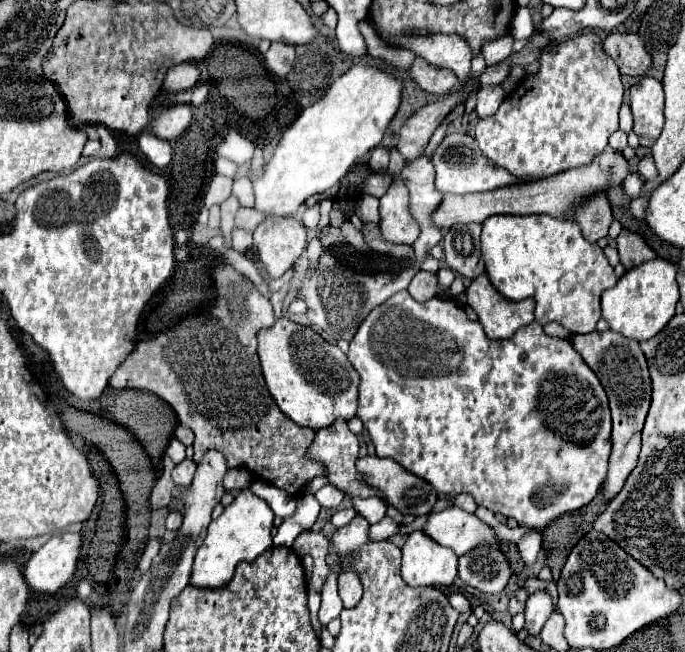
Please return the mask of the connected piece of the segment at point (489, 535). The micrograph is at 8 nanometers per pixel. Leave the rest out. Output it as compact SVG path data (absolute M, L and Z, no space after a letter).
M447 508L447 510L441 510L437 514L429 514L429 522L425 524L423 532L429 534L437 544L451 548L457 556L463 556L463 554L467 554L475 548L481 548L481 546L487 546L487 548L495 546L495 548L505 552L503 540L497 536L497 532L491 526L487 526L485 522L481 522L475 514L469 514L461 508Z

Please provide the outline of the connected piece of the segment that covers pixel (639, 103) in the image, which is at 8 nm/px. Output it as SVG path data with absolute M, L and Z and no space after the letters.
M643 76L637 84L631 86L629 106L635 120L633 132L639 138L649 138L649 140L641 140L641 146L653 146L665 122L661 82L653 76Z

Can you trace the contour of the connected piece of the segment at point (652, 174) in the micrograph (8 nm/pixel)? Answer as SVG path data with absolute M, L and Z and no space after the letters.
M653 156L641 158L641 162L639 162L637 168L639 168L639 174L641 174L641 178L645 182L653 182L657 178L657 168L655 168L655 162L653 162Z

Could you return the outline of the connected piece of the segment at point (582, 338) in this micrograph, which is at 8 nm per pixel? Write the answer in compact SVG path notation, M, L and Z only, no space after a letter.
M607 330L603 334L599 334L599 332L573 334L569 338L569 342L573 342L575 350L579 350L583 360L597 374L597 378L601 380L601 384L609 396L609 408L611 408L611 416L613 416L613 432L611 432L613 452L609 458L609 472L607 472L607 478L603 484L603 492L607 498L613 498L623 488L623 482L635 468L635 462L639 456L641 430L643 430L643 422L647 416L647 406L651 402L651 380L649 380L647 362L639 348L639 342L631 342L629 338L611 334L611 330Z

